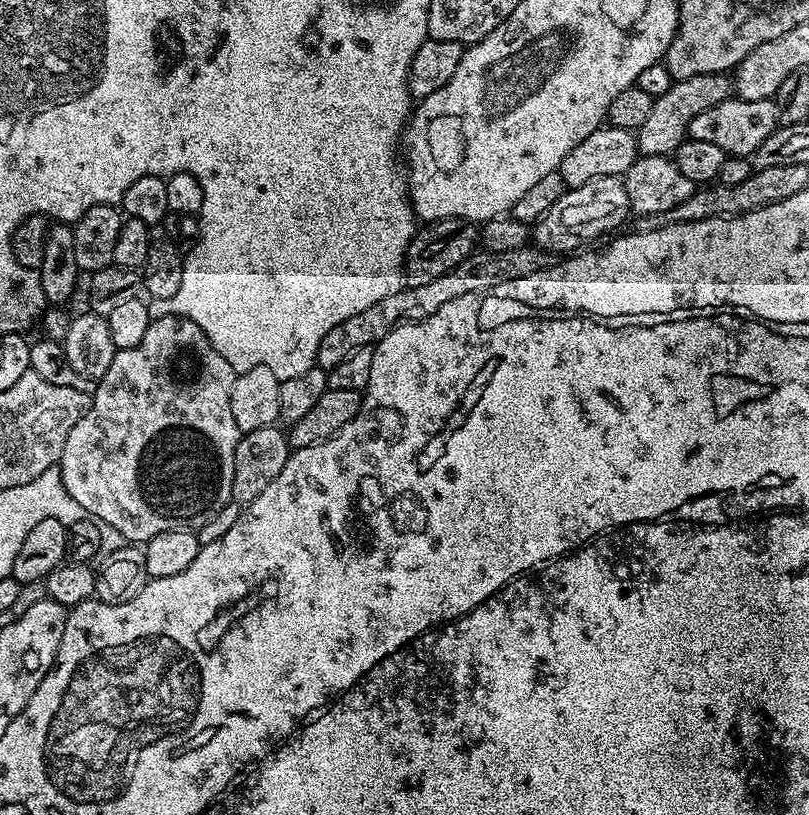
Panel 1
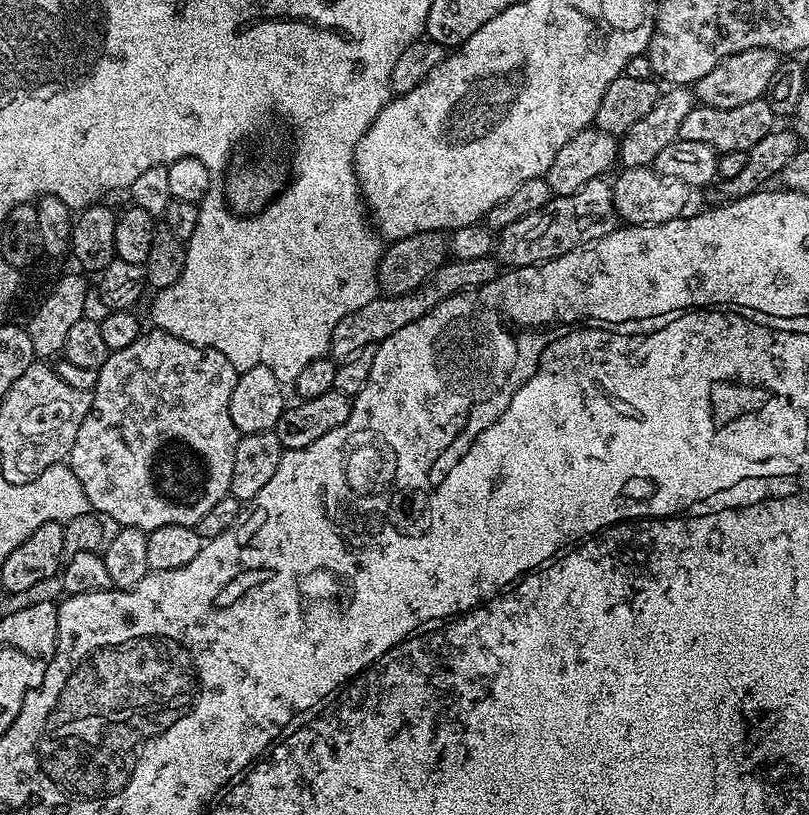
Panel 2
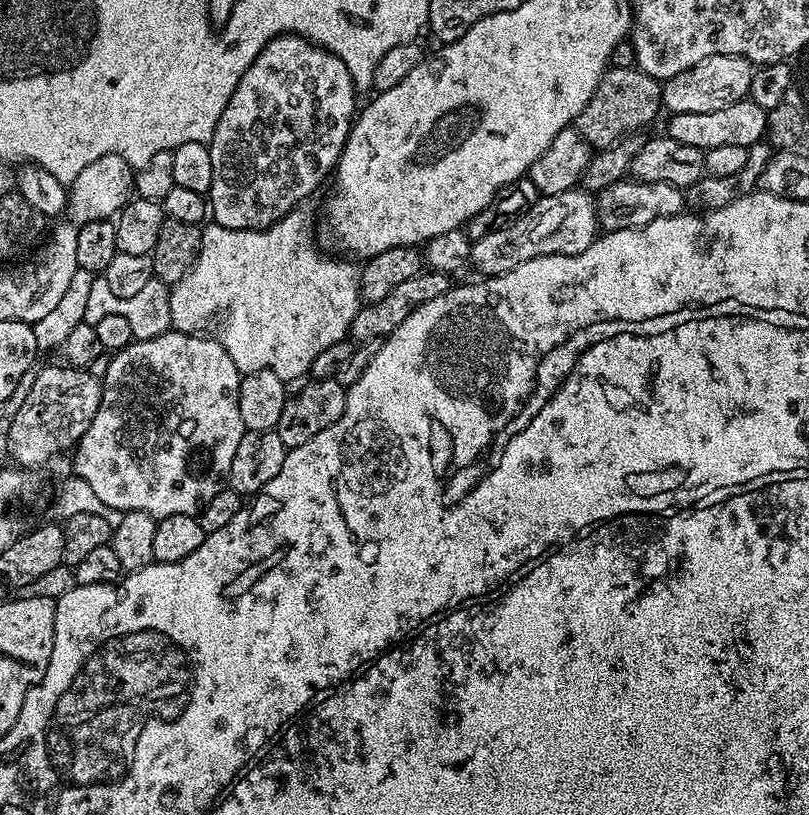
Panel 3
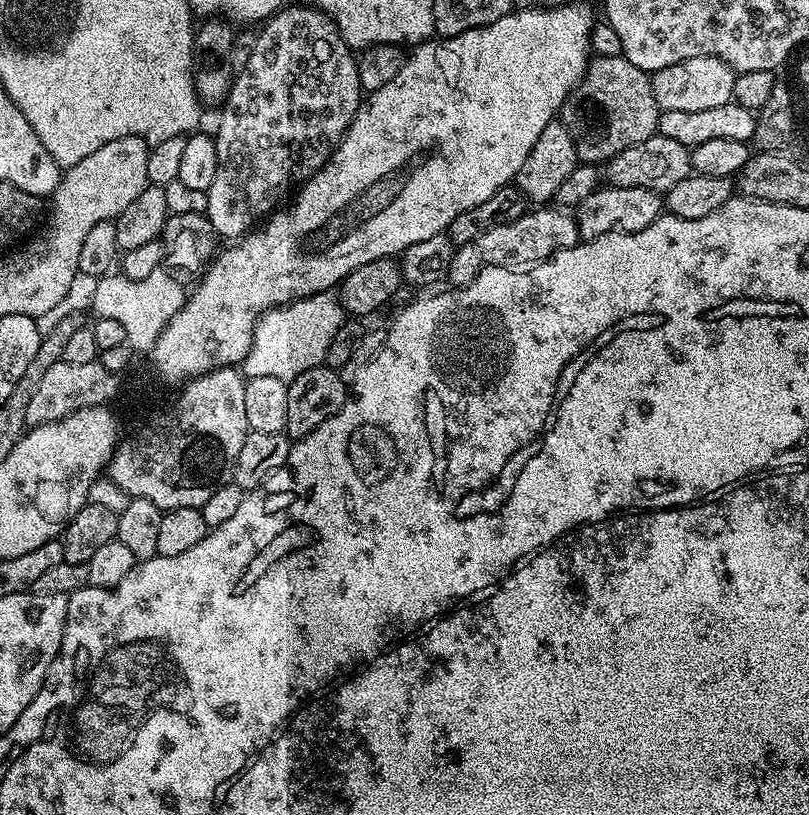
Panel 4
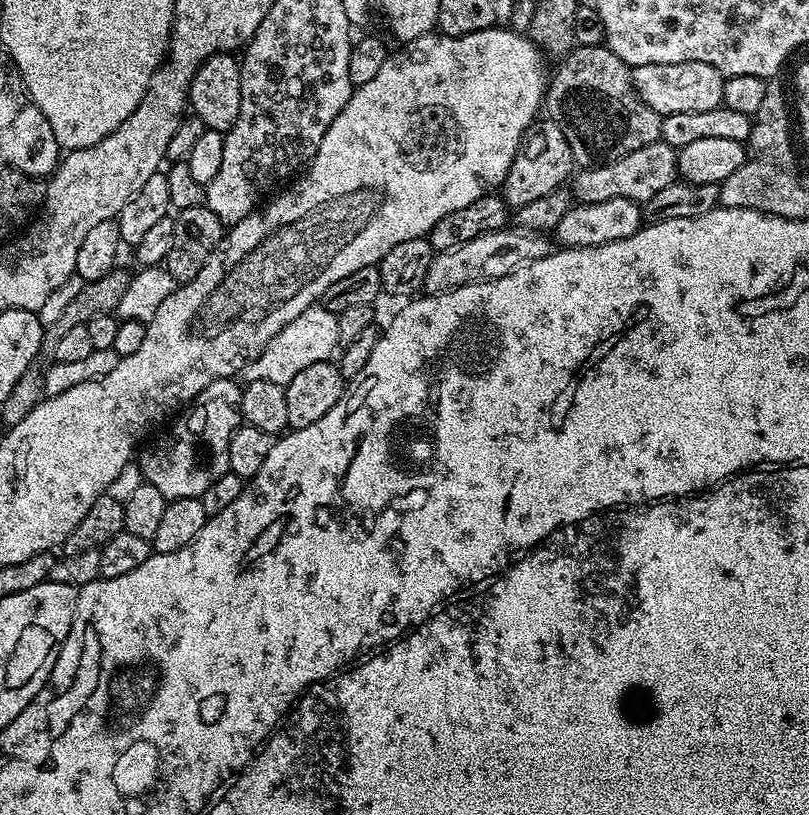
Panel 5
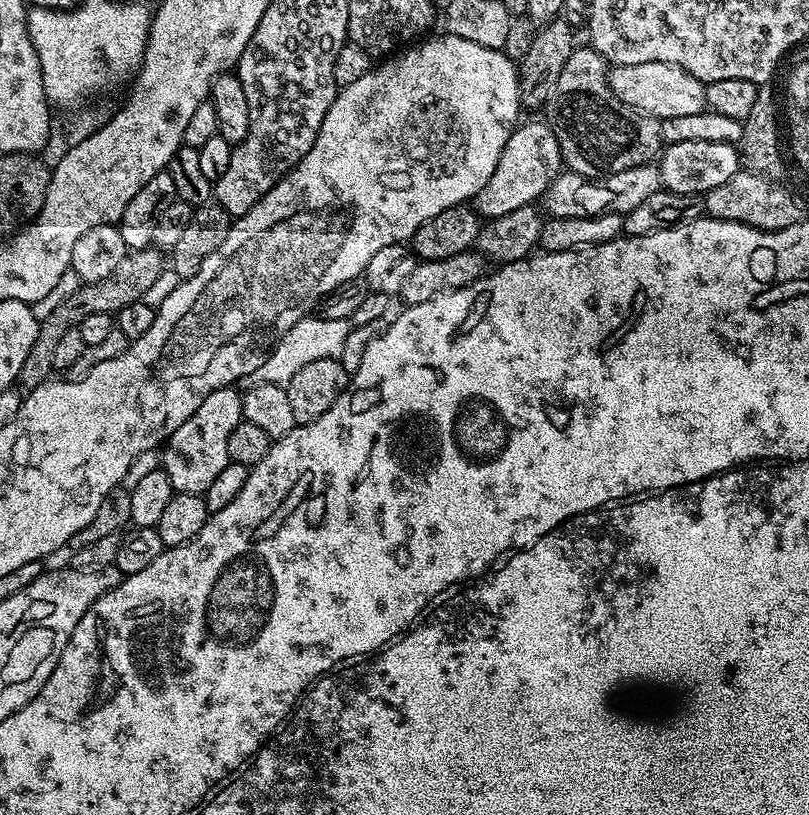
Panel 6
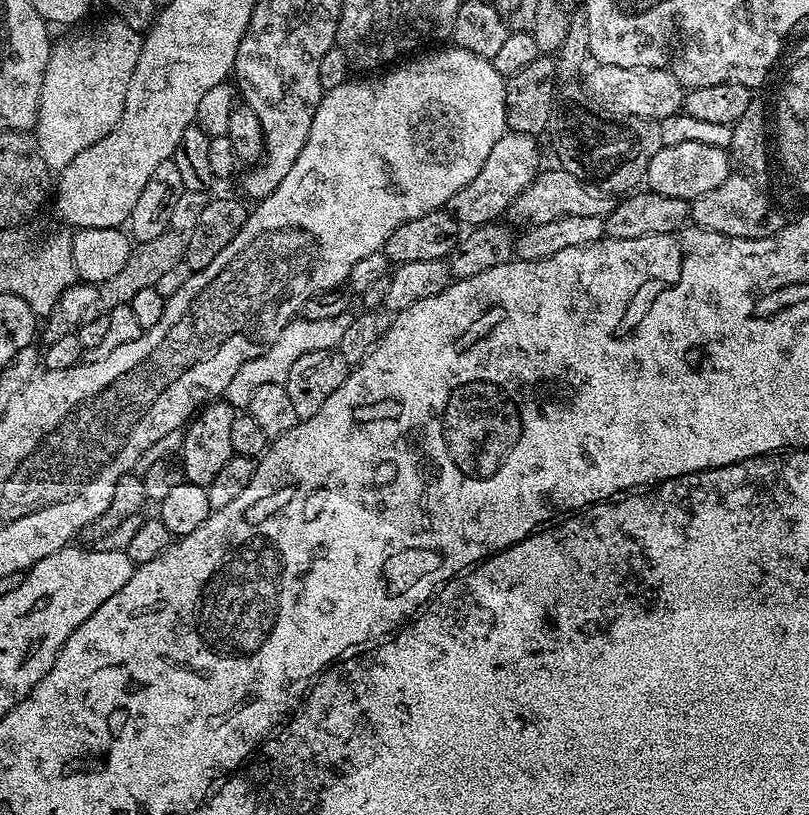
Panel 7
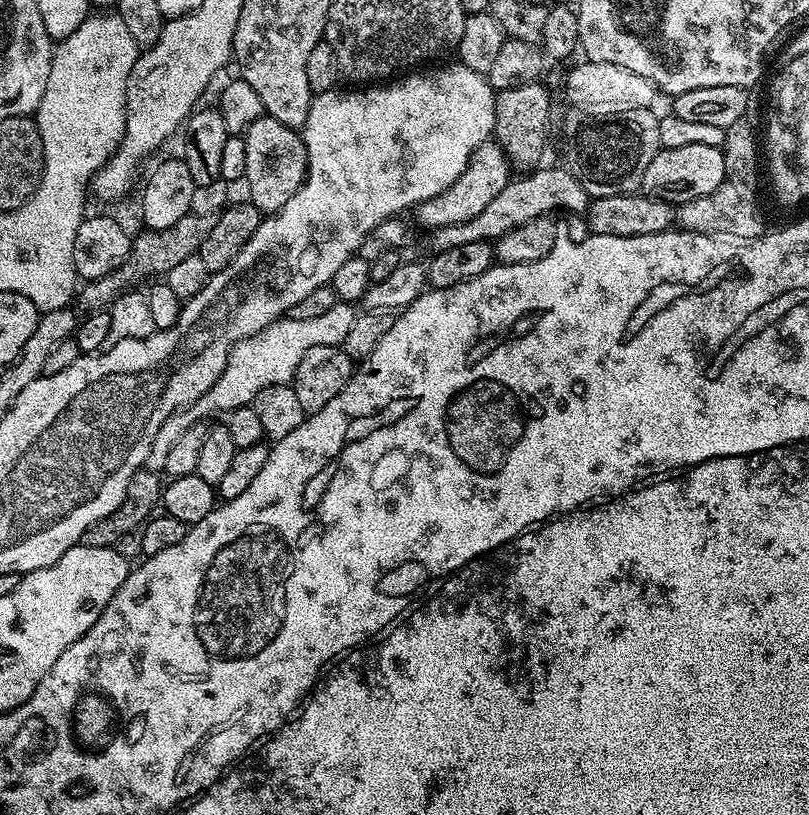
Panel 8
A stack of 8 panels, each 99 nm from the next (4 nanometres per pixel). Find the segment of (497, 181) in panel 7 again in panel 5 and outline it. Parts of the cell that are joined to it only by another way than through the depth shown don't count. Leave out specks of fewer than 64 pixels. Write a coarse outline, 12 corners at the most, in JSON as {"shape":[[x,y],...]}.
{"shape":[[537,119],[502,185],[509,209],[535,202],[574,172],[566,134]]}

